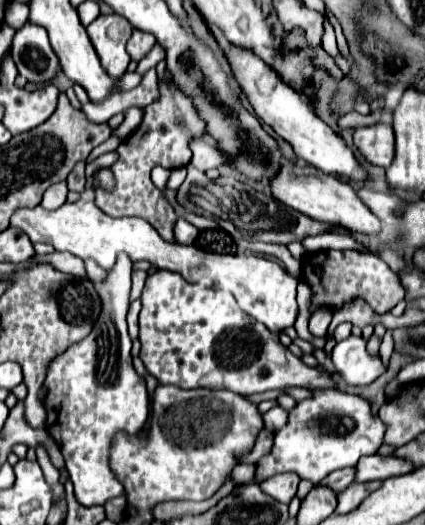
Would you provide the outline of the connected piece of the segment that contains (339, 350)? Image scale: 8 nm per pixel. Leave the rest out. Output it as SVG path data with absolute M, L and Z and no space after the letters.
M349 336L333 348L333 366L349 386L367 386L385 372L381 358L369 356L365 344L363 338Z

